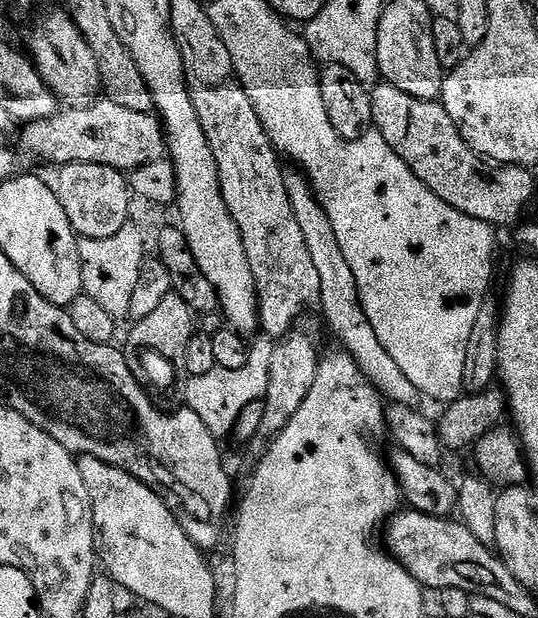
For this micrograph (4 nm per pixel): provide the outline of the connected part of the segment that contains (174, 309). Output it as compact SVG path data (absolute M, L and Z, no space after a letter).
M172 291L165 299L161 299L161 304L147 318L134 322L130 326L131 334L127 337L127 349L125 348L127 366L133 376L138 377L143 383L177 380L187 369L187 348L191 345L191 320L191 309Z

